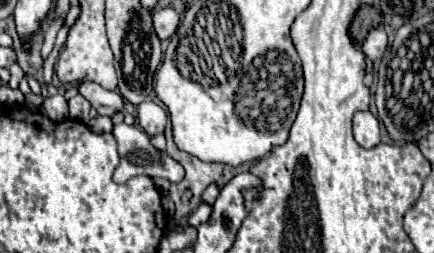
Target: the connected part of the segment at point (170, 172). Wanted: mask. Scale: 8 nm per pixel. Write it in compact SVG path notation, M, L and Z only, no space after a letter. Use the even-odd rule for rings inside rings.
M116 124L114 136L118 140L118 152L120 152L120 166L116 168L112 180L116 184L124 184L126 180L146 174L152 178L166 178L172 184L178 184L184 180L184 168L180 162L170 158L166 152L156 150L148 134L142 132L138 126L128 124Z

